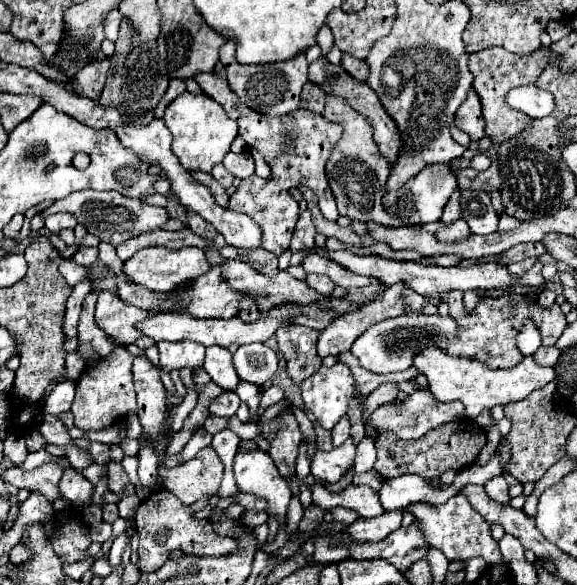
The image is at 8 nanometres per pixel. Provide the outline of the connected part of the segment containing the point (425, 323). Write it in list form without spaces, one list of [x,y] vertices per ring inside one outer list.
[[[402,314],[396,318],[382,320],[370,326],[362,336],[356,338],[352,344],[352,354],[360,360],[360,364],[374,364],[384,366],[384,374],[388,372],[402,372],[412,366],[414,354],[422,350],[422,346],[436,346],[438,338],[454,338],[458,332],[458,324],[452,322],[450,316],[424,316],[424,314]]]

